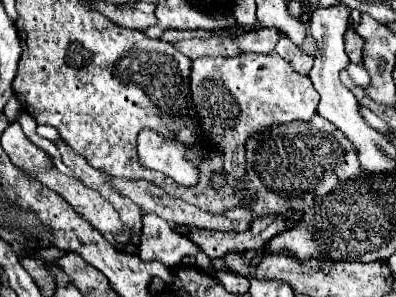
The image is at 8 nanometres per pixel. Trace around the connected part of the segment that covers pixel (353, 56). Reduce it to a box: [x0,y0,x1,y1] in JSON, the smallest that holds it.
[345,28,365,64]

